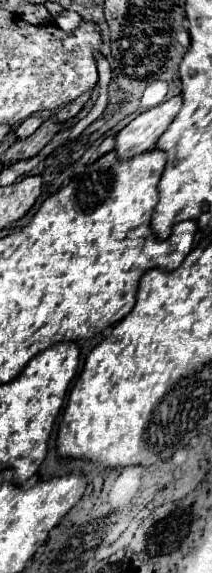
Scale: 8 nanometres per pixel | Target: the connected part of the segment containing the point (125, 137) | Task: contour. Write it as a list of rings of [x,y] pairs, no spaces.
[[[177,94],[169,98],[167,102],[139,114],[135,120],[131,120],[119,134],[115,150],[119,158],[131,158],[139,152],[147,152],[155,148],[161,134],[167,130],[169,122],[177,116],[177,112],[183,106],[183,96]]]

